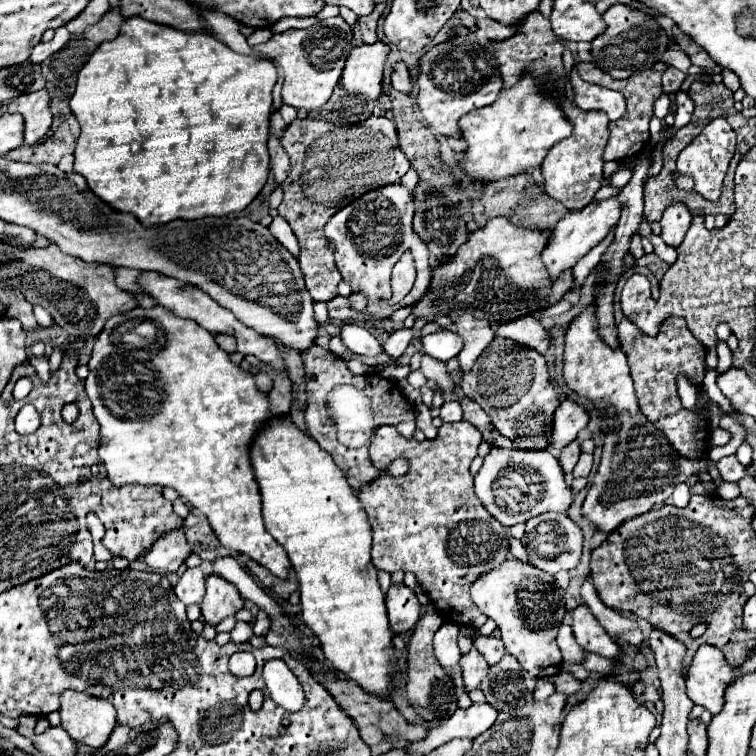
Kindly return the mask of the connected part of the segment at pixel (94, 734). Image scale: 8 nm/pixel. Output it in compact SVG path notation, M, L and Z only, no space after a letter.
M65 691L61 695L61 727L81 745L99 749L117 727L115 709L109 701L87 693Z

